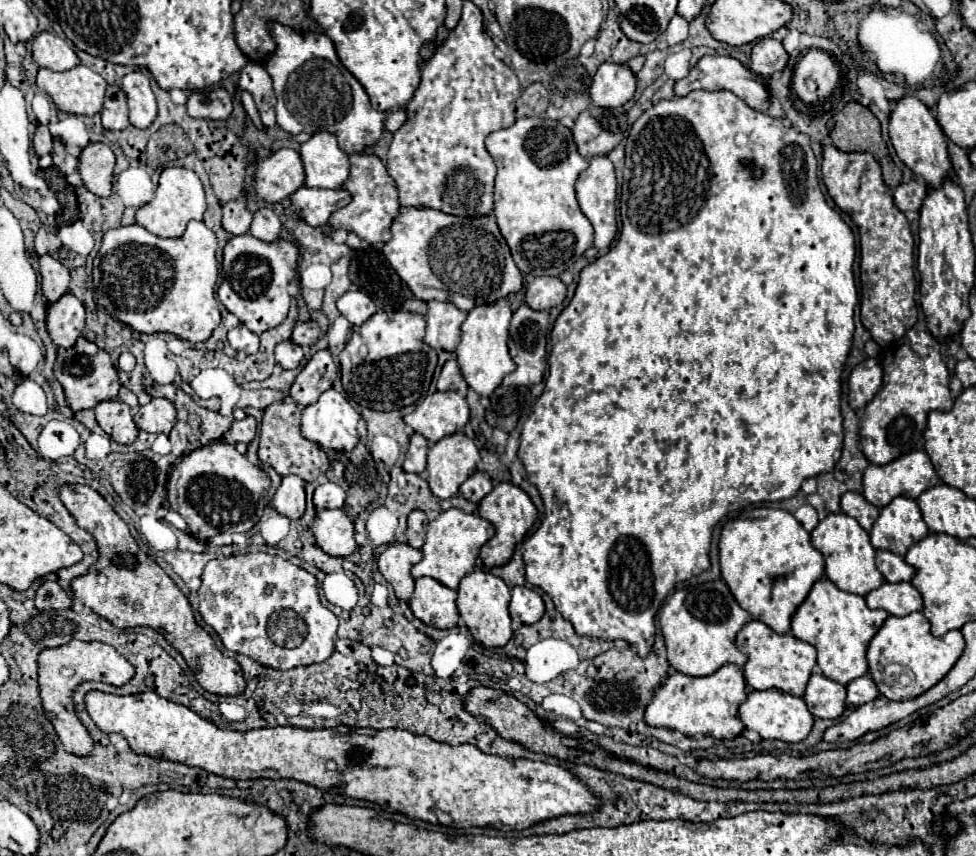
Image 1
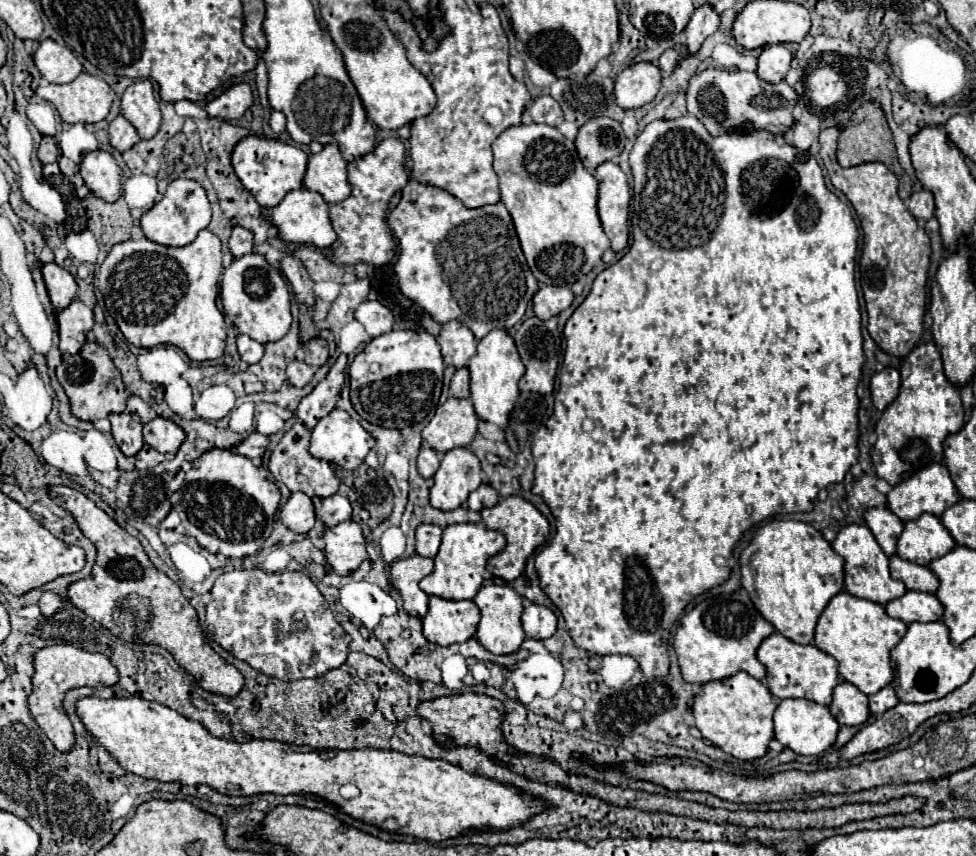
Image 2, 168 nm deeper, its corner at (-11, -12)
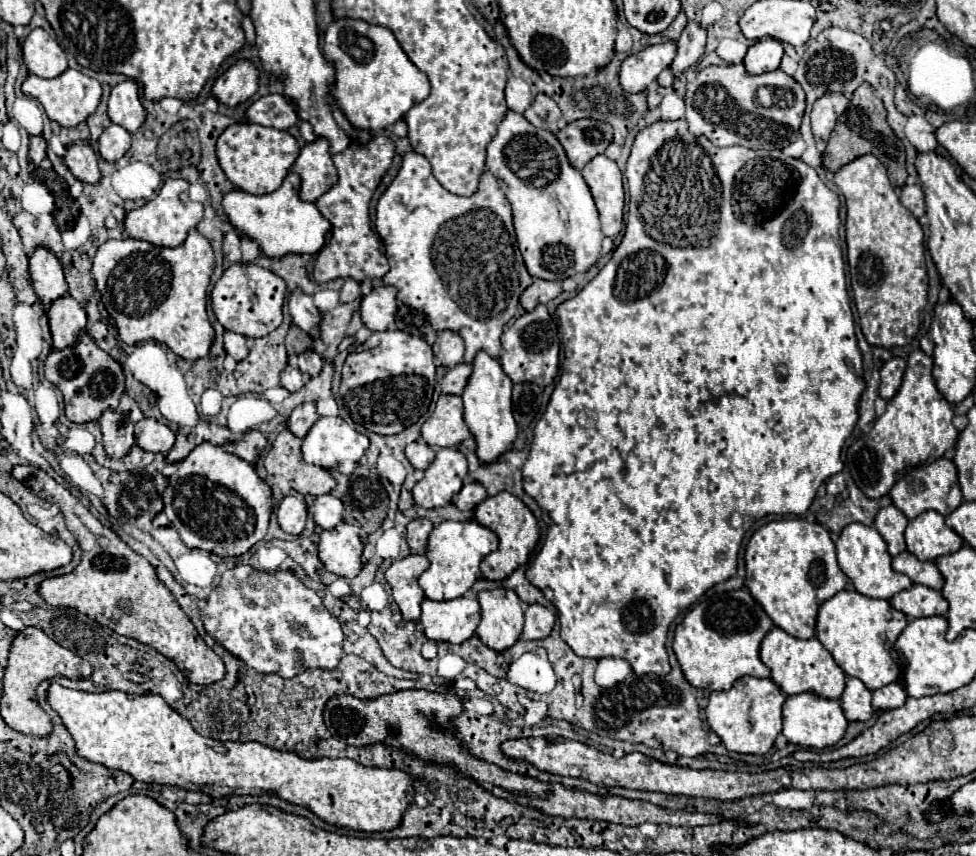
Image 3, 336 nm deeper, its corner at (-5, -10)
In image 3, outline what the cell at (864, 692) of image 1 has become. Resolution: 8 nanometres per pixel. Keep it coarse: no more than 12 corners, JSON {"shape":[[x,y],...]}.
{"shape":[[902,682],[874,690],[872,706],[892,710],[906,702]]}

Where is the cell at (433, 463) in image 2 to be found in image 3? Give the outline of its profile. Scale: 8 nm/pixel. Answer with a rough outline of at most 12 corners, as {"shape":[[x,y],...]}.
{"shape":[[422,438],[406,446],[406,458],[414,468],[426,470],[436,450]]}

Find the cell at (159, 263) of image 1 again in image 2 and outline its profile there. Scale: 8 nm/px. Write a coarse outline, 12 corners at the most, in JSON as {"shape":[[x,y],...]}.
{"shape":[[116,244],[106,310],[138,348],[224,354],[222,244]]}

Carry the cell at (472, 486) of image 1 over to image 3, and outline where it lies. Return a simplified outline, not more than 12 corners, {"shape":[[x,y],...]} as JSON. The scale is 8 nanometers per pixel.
{"shape":[[464,484],[454,504],[474,510],[488,494],[482,484]]}

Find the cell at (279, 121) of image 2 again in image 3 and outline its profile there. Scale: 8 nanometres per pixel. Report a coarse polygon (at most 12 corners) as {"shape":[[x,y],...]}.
{"shape":[[284,94],[262,96],[244,116],[254,124],[288,130],[298,122]]}

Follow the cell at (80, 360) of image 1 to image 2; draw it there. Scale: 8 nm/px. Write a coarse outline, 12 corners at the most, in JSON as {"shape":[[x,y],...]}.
{"shape":[[86,342],[56,376],[72,414],[96,422],[126,410],[108,350]]}

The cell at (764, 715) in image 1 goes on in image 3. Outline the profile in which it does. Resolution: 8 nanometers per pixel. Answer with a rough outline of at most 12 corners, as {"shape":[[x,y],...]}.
{"shape":[[788,696],[782,734],[804,748],[830,748],[848,720],[838,700]]}

